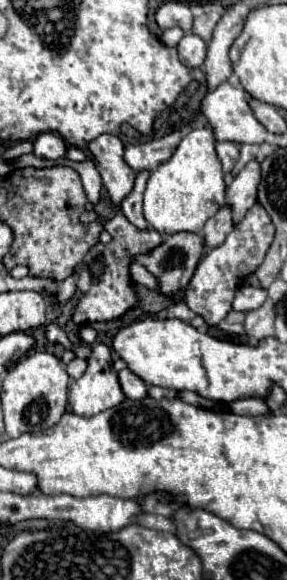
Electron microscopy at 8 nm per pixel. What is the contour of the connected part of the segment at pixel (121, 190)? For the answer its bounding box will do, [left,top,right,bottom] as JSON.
[89,133,137,209]

